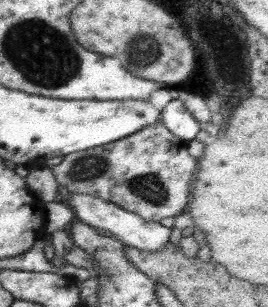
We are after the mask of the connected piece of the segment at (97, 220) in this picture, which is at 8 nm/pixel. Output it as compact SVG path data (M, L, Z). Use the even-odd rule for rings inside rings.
M69 193L69 200L63 204L70 208L73 218L77 218L77 220L92 226L94 229L99 228L99 230L109 232L127 246L139 250L154 251L168 241L171 228L162 226L157 222L143 220L131 212L119 209L115 204L101 200L101 198L93 198L87 194Z

